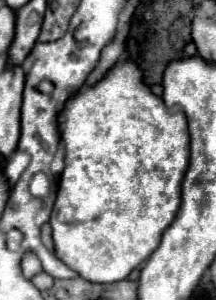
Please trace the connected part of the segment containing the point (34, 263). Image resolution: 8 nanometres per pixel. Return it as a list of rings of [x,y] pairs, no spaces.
[[[24,253],[24,257],[22,257],[22,275],[26,277],[26,279],[32,279],[36,273],[40,273],[42,271],[42,267],[40,267],[40,261],[36,259],[36,255],[32,255],[32,253]]]

